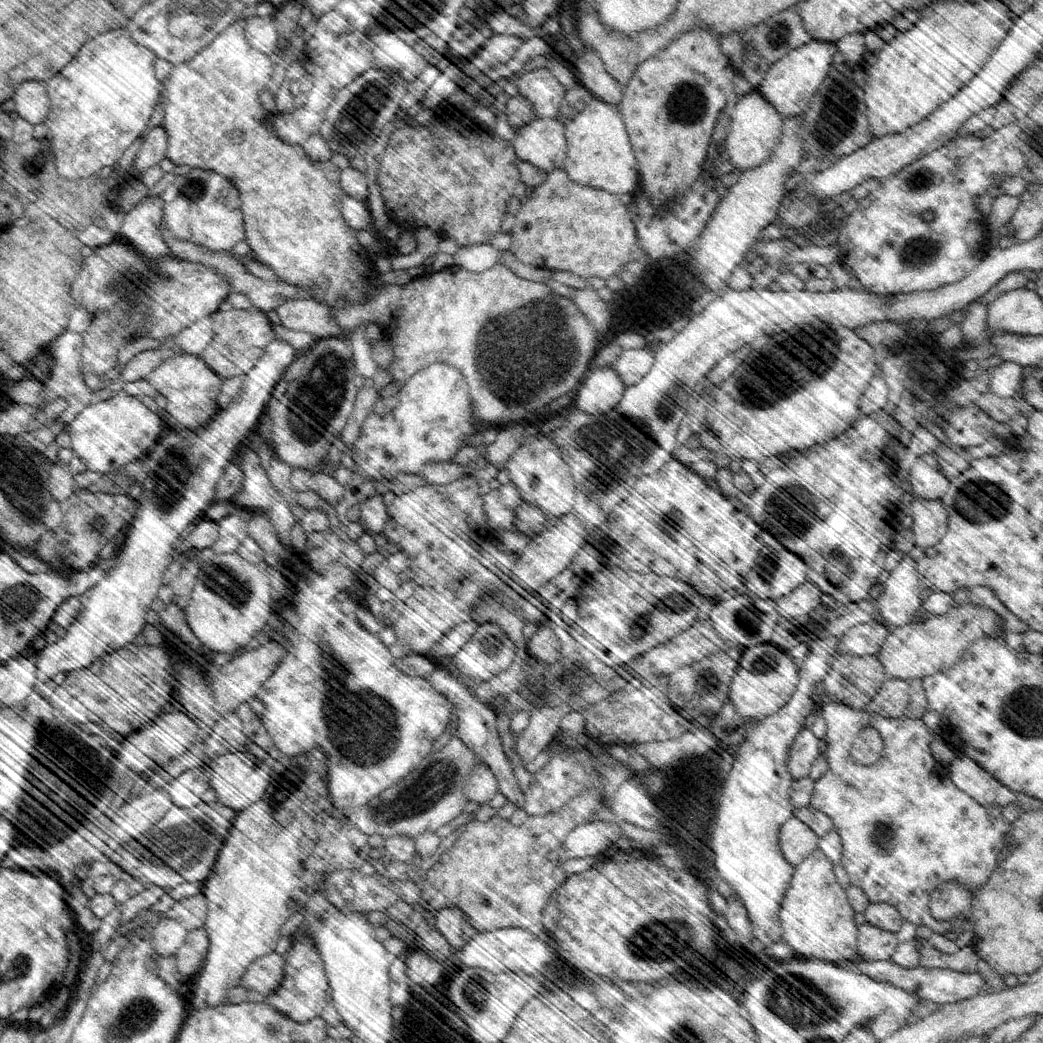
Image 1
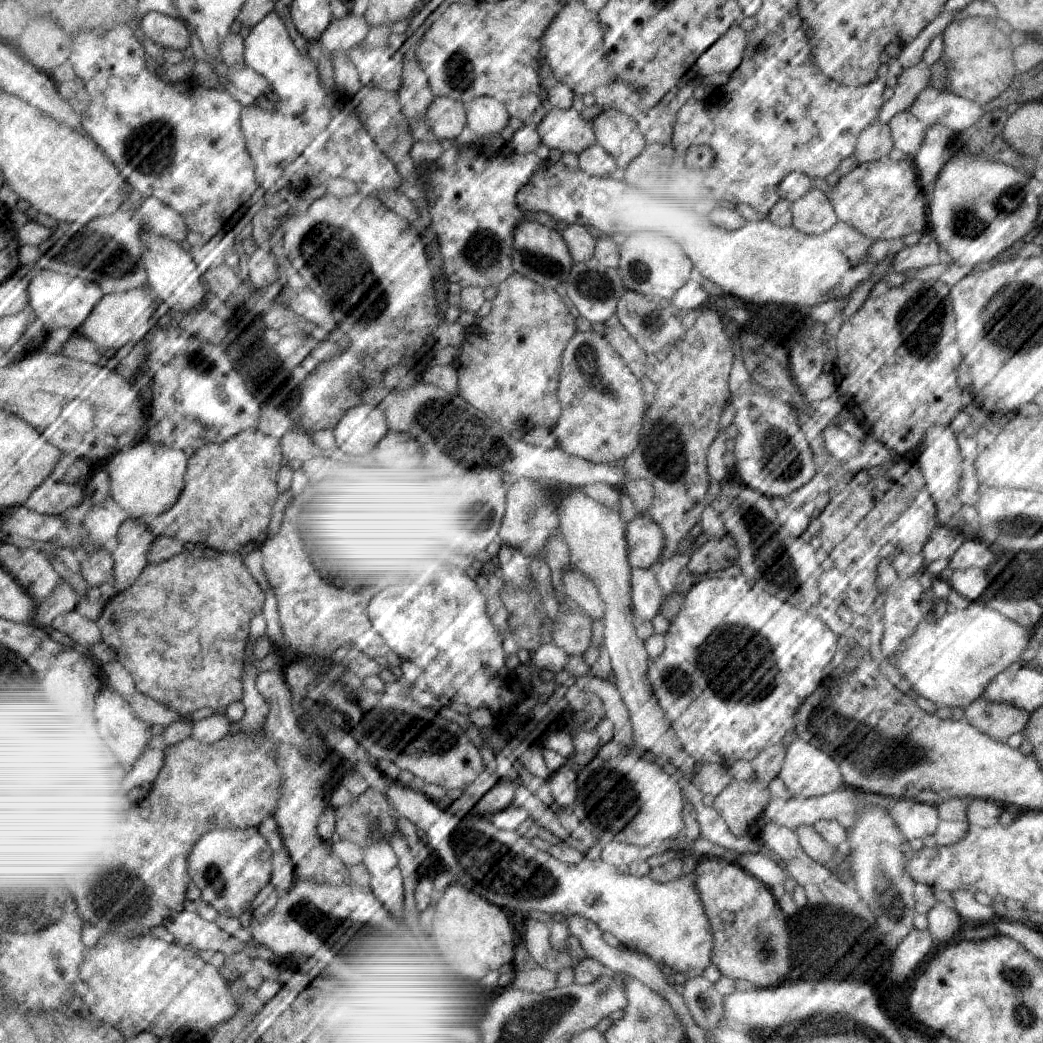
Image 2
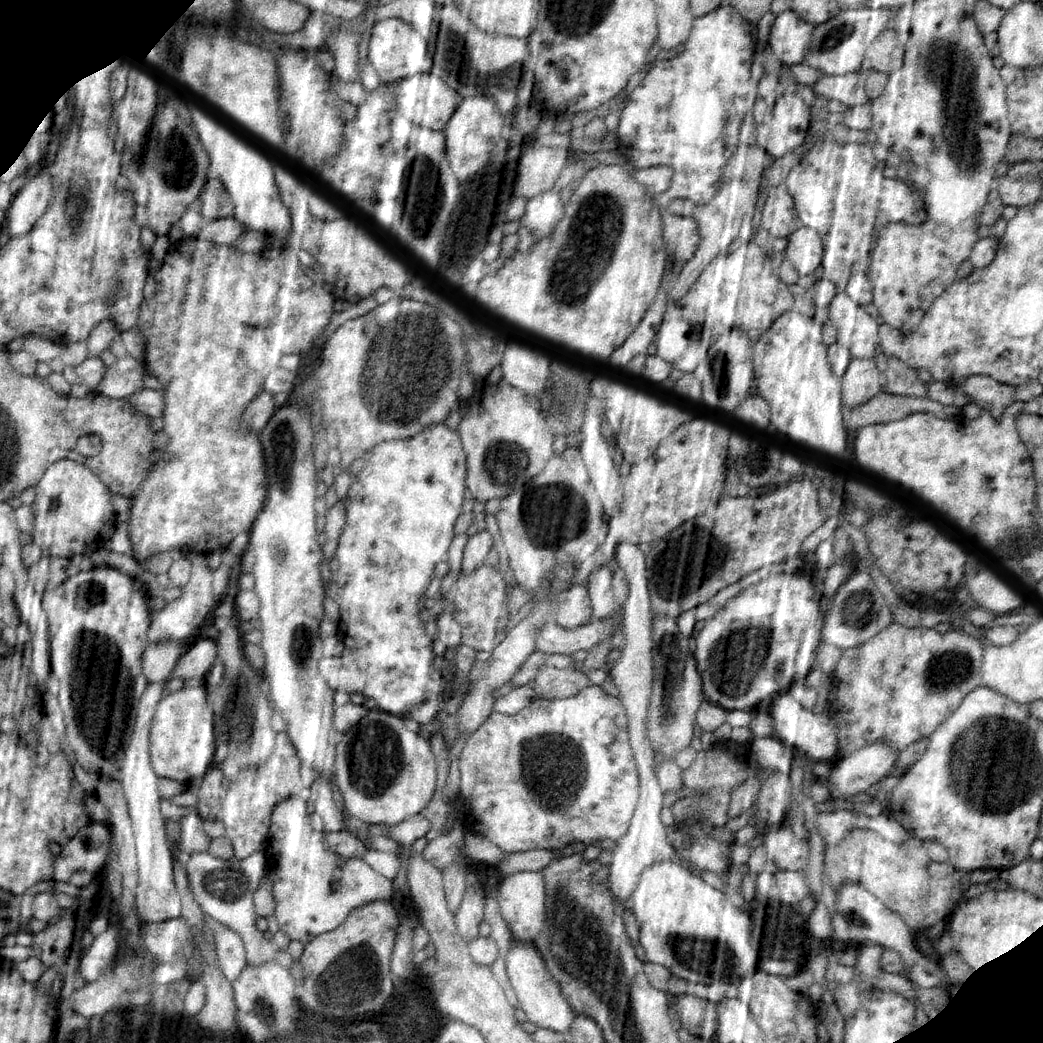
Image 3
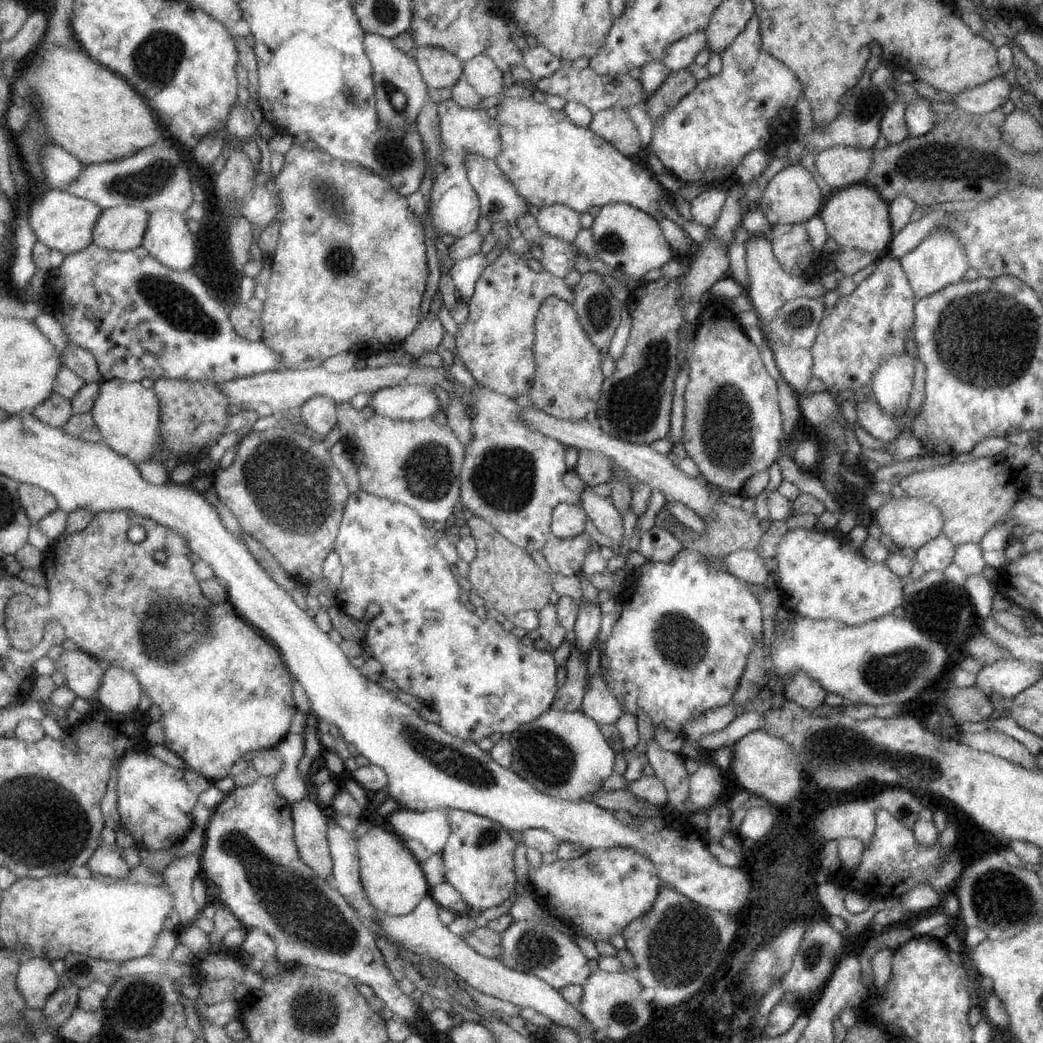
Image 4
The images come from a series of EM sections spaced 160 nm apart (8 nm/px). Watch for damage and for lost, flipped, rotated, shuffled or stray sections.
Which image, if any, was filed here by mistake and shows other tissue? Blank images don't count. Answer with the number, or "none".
none

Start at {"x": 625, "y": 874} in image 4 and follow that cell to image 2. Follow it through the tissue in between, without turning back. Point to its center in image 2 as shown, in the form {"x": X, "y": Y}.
{"x": 667, "y": 922}

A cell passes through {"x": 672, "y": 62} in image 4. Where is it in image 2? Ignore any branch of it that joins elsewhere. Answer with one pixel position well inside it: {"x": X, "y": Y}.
{"x": 724, "y": 56}

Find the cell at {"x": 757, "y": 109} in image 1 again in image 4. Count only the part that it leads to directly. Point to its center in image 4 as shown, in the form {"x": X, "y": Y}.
{"x": 120, "y": 228}

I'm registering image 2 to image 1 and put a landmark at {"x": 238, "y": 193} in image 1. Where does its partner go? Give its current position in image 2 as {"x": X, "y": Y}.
{"x": 220, "y": 834}

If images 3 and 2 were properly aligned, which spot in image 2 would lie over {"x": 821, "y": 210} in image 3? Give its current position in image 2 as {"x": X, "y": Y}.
{"x": 469, "y": 80}

